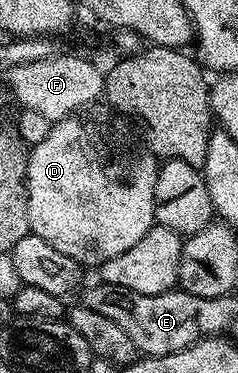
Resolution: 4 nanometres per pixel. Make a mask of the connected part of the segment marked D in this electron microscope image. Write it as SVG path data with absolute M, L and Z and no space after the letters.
M76 117L53 122L45 140L38 141L38 145L28 152L28 226L31 234L42 237L42 241L50 241L54 249L66 253L66 257L74 257L74 261L85 268L99 268L101 263L110 261L110 257L126 253L126 249L138 245L138 241L146 237L156 218L154 181L158 163L155 158L147 158L136 160L136 173L132 176L136 191L116 187L116 183L112 183L112 179L108 179L108 175L96 167L96 159L92 159L92 151L88 151L88 139L84 139L84 131L76 127Z

